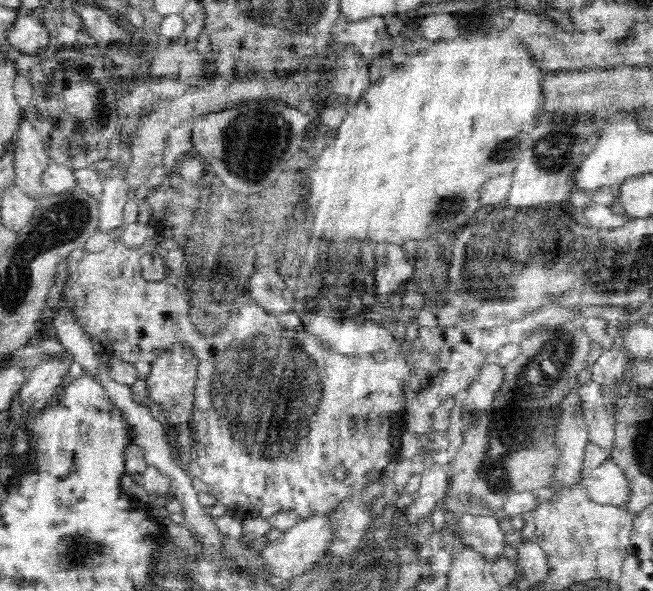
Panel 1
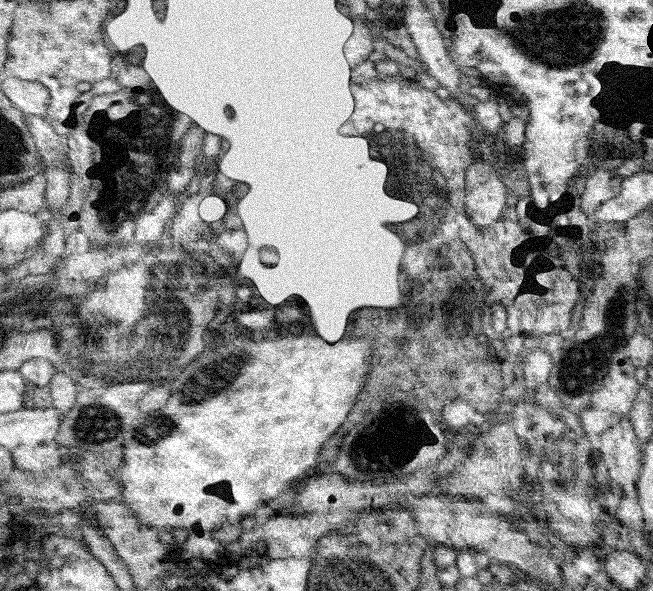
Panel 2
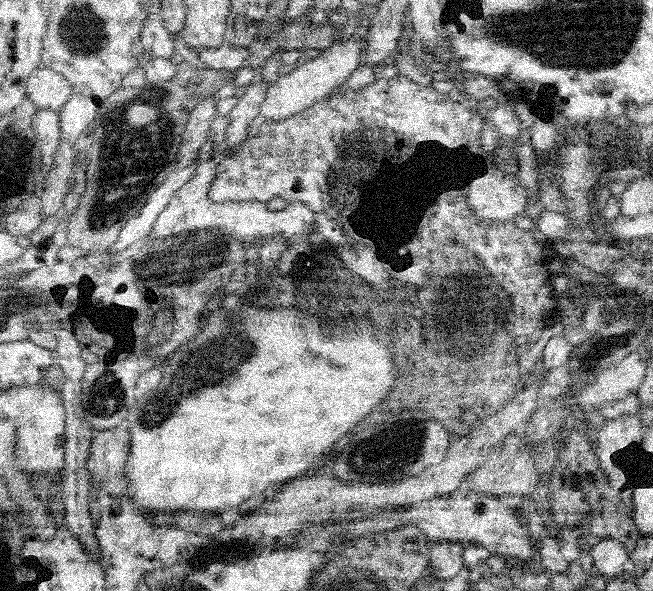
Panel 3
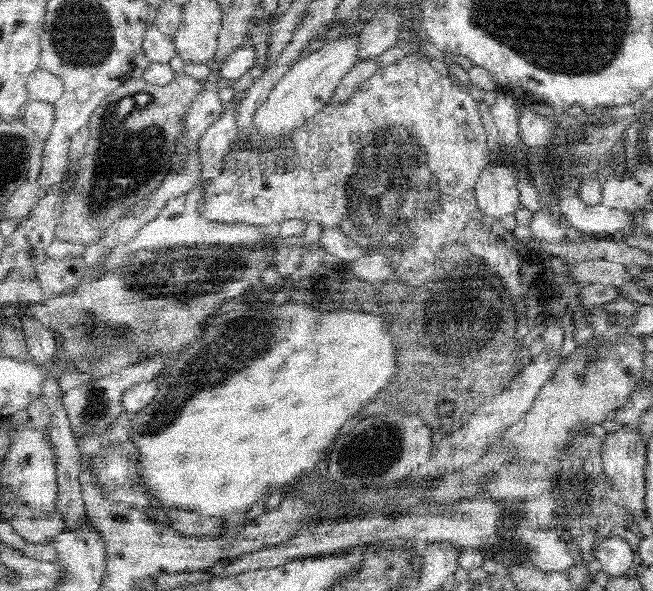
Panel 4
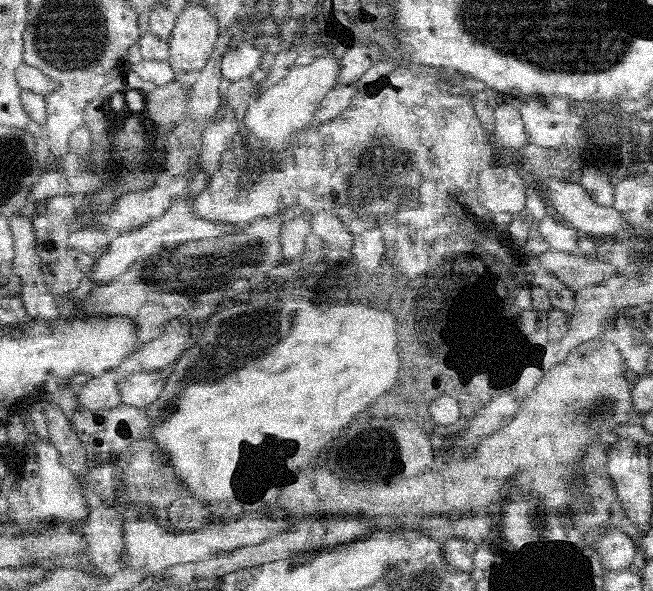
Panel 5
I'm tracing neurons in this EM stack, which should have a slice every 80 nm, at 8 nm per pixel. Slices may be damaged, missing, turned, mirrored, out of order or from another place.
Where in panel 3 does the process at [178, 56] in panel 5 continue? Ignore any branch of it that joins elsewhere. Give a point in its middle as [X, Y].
[208, 4]

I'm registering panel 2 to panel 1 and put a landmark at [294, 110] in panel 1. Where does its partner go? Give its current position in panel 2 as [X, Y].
[351, 473]

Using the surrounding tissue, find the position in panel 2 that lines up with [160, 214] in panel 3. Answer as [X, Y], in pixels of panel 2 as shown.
[168, 218]

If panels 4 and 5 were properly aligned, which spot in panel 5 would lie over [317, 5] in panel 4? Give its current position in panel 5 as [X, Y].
[312, 13]

